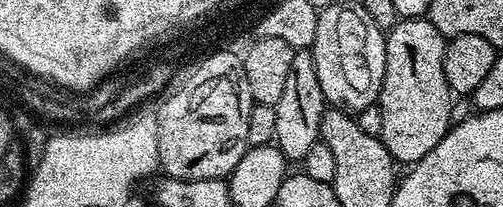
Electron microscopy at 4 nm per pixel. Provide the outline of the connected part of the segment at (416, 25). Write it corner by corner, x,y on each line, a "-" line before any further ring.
407,17
399,19
386,33
386,66
382,90
378,93
376,102
380,111
380,127
382,128
382,142
395,162
413,166
415,161
424,159
440,139
452,127
450,121
450,97
452,90
444,75
444,51
447,38
426,17

